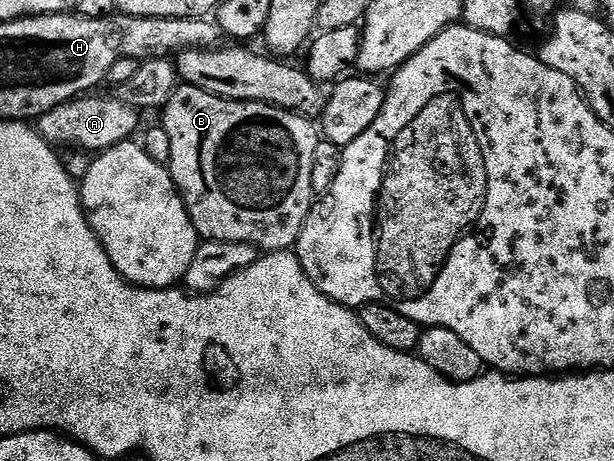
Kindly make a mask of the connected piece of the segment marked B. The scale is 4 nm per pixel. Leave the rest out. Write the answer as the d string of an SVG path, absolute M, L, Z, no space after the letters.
M185 84L179 85L174 95L166 101L165 106L161 107L161 114L160 127L168 134L171 144L168 169L174 181L174 187L178 189L178 195L186 206L186 211L196 228L199 239L207 242L243 242L244 244L252 244L259 252L286 252L297 247L300 232L304 228L310 215L310 209L314 207L316 201L316 195L312 188L312 156L316 153L320 130L315 123L314 126L310 123L313 121L309 117L293 114L278 106L269 106L263 102L233 102L230 98L221 98L195 86Z

